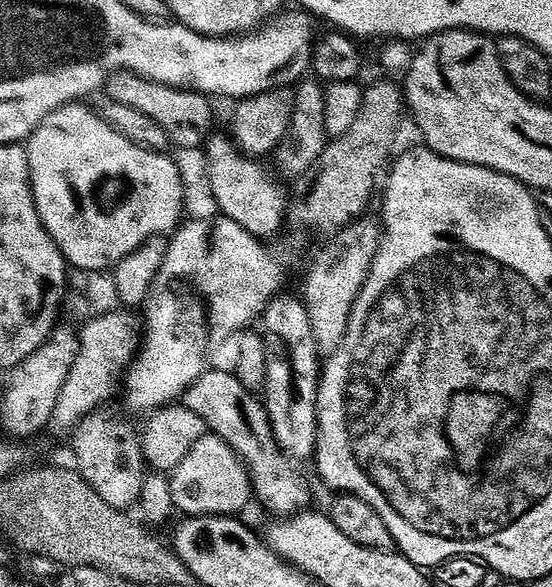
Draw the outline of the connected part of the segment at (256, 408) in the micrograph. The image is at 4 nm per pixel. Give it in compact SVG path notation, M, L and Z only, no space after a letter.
M209 369L188 390L183 398L183 403L189 410L194 411L203 419L212 434L225 438L226 443L236 451L237 456L244 462L245 469L249 473L249 481L252 483L256 502L258 500L271 513L281 513L277 515L296 515L308 510L310 508L309 485L293 467L295 466L294 462L289 460L275 444L271 436L271 426L264 404L258 398L256 401L253 397L256 396L247 392L234 372L229 371L227 373Z

